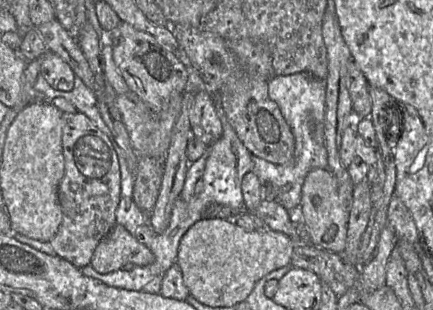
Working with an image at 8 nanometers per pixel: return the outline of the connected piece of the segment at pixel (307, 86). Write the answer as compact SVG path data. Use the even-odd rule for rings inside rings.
M306 73L274 76L267 81L267 92L280 108L295 139L294 155L285 166L277 165L281 173L279 195L275 201L289 212L298 207L301 191L307 174L313 169L328 169L328 155L325 146L325 81Z

